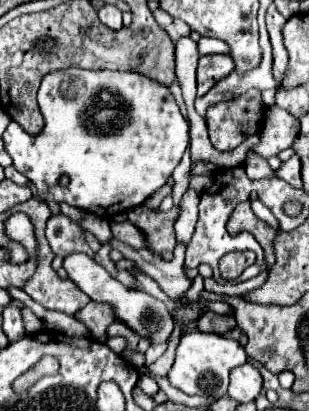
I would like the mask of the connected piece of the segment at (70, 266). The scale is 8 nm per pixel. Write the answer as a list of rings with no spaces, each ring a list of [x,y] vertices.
[[[70,254],[64,258],[64,270],[68,272],[68,278],[84,292],[88,294],[90,300],[94,302],[104,302],[112,308],[114,312],[114,318],[120,320],[122,324],[126,324],[132,332],[136,332],[138,336],[142,338],[150,338],[152,340],[152,346],[160,344],[160,342],[166,342],[174,330],[174,318],[168,310],[168,306],[146,294],[146,292],[140,292],[140,290],[130,290],[126,288],[124,284],[120,284],[116,278],[112,278],[92,256],[88,254]]]

